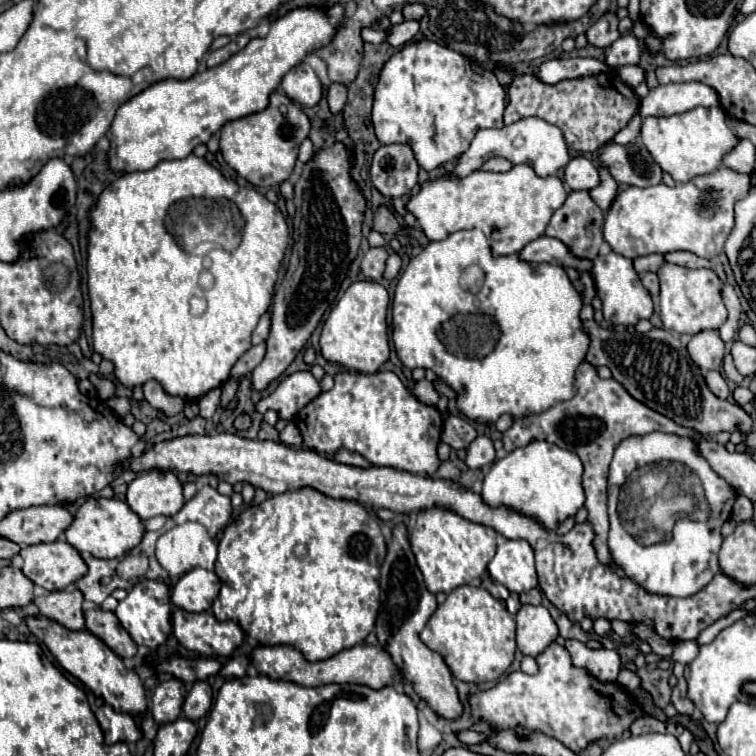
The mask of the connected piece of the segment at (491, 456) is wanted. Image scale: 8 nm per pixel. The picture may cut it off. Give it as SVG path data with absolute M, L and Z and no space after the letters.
M477 436L467 446L465 462L467 462L469 468L483 468L487 464L493 464L493 460L495 460L495 448L493 448L493 442L487 436Z

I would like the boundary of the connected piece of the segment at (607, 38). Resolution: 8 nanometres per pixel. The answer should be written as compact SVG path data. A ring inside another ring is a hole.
M607 12L603 14L589 30L587 30L587 40L589 44L593 46L611 46L621 34L617 30L617 24L619 24L619 18L615 12Z

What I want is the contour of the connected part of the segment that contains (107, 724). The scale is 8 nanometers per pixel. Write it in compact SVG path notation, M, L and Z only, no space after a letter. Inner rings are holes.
M101 706L97 712L97 722L103 730L105 744L115 744L115 742L135 742L139 740L139 730L129 714L117 714L113 712L111 706Z

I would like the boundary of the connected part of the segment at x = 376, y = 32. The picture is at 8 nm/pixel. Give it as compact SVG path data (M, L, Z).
M363 28L361 38L371 44L381 44L381 42L385 42L385 32L379 28Z

